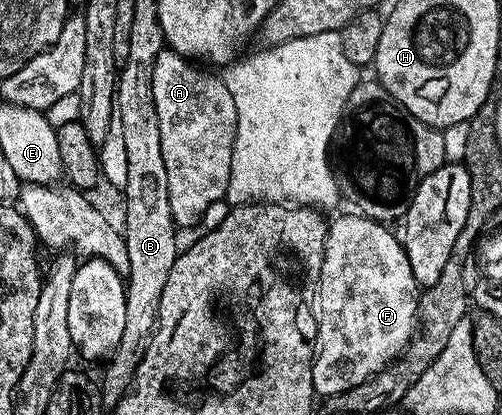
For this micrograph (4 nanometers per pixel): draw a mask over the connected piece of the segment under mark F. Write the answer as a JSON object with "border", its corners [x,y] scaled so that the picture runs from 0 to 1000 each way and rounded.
{"border":[[[701,513],[703,518],[679,518],[671,530],[657,535],[651,547],[651,581],[643,600],[643,648],[637,682],[631,687],[627,747],[631,764],[631,824],[624,848],[624,937],[633,954],[649,957],[683,947],[685,940],[709,933],[719,920],[735,916],[755,899],[759,887],[781,875],[793,858],[807,853],[807,839],[815,834],[825,798],[833,790],[831,737],[835,694],[827,677],[827,658],[819,658],[819,629],[811,629],[811,610],[801,578],[781,566],[777,549],[763,537],[751,537],[729,518]]]}

